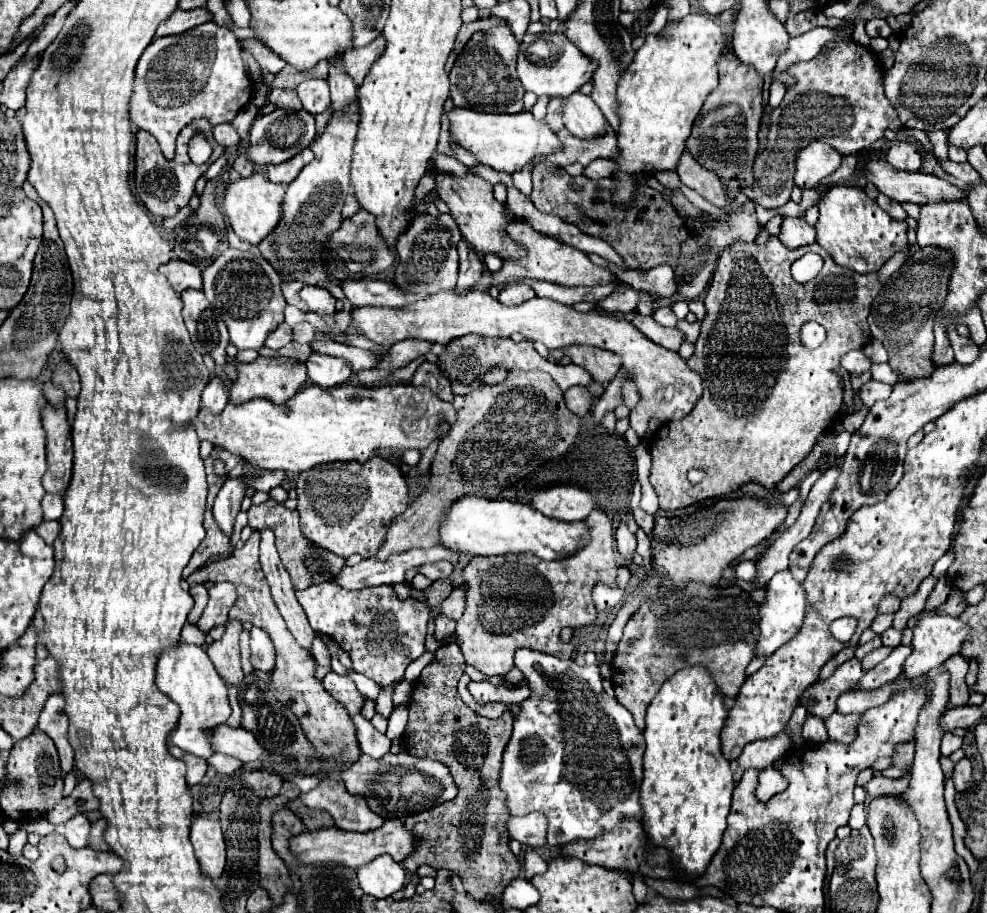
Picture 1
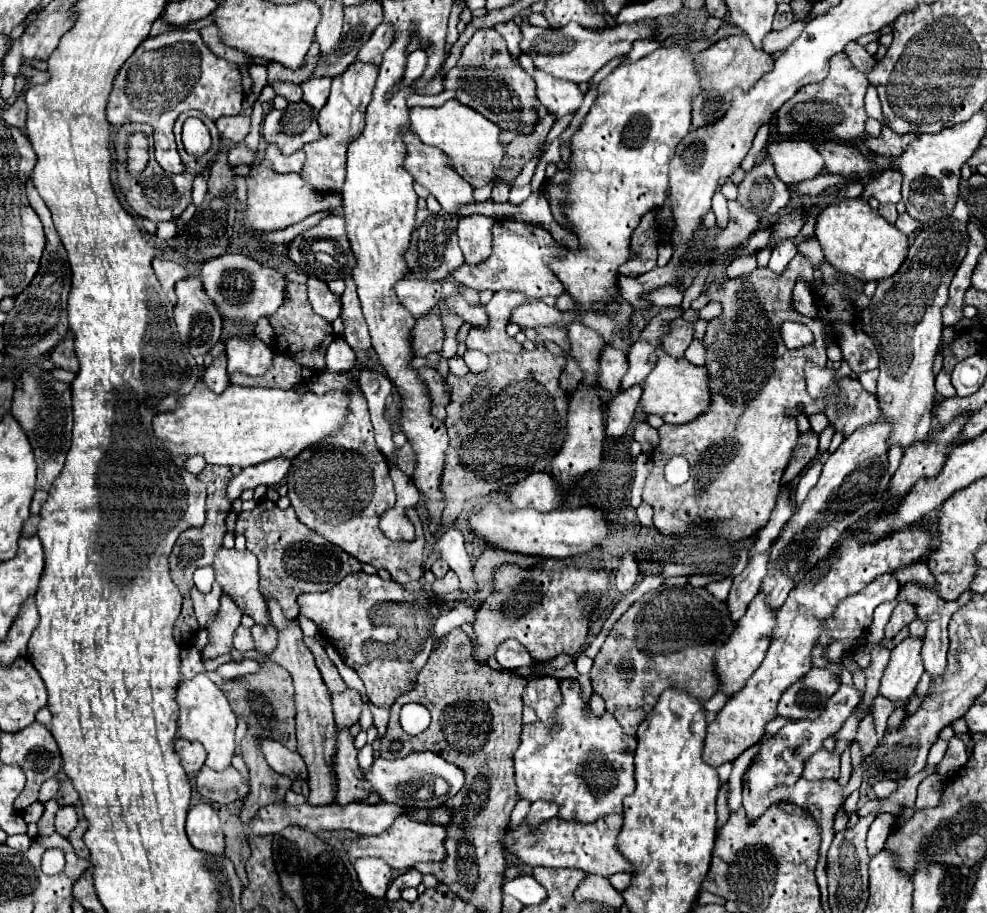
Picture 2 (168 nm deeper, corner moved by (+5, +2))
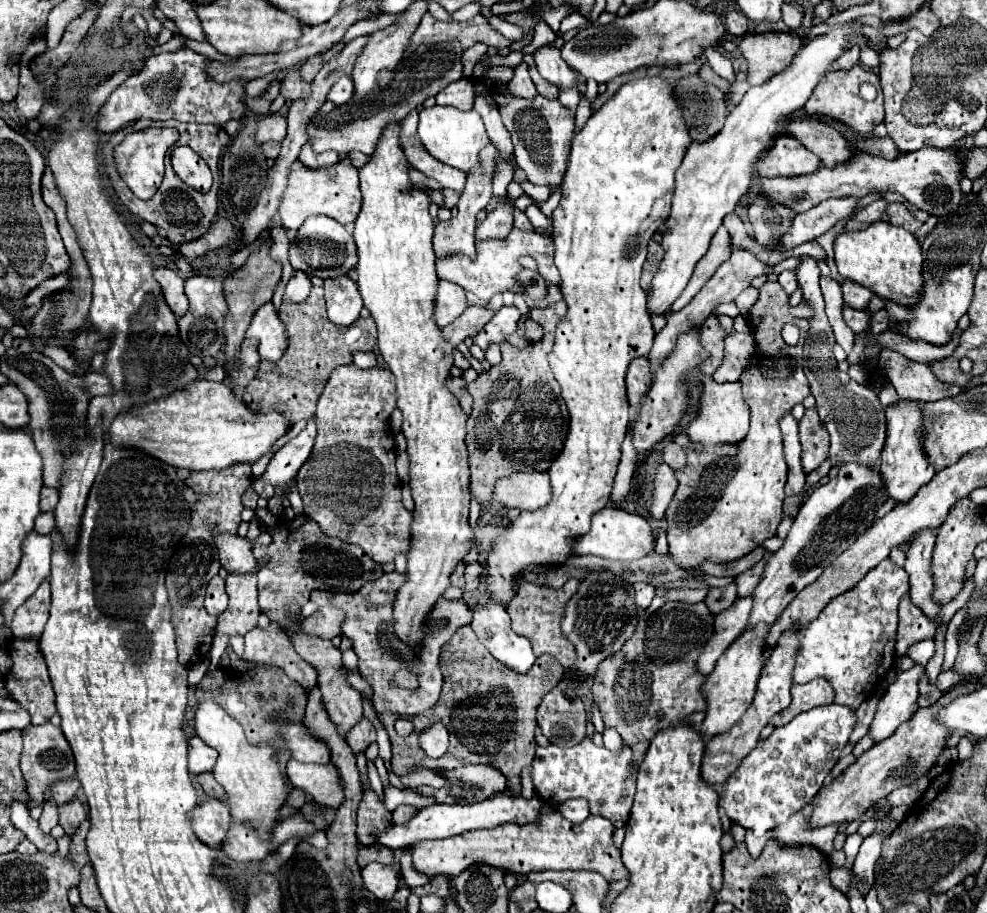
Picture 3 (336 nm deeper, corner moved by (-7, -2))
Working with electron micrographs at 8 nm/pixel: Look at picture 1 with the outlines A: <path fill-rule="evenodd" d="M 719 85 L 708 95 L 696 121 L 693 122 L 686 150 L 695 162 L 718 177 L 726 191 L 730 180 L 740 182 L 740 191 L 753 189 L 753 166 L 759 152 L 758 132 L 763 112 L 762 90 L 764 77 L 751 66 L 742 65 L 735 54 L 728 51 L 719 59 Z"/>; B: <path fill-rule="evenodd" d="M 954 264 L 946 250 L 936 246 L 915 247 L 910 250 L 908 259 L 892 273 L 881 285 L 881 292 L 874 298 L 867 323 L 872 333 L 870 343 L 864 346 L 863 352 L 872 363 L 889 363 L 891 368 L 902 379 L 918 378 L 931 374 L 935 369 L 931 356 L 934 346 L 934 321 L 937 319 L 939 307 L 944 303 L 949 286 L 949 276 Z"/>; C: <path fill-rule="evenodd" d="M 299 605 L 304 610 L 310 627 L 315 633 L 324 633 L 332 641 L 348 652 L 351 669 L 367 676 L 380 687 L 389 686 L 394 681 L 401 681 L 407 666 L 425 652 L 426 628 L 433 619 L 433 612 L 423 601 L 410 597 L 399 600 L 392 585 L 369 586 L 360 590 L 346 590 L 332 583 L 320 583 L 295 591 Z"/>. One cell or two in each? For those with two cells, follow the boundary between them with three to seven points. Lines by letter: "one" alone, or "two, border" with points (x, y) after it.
A: one
B: two, border (873, 337), (880, 340), (886, 347), (888, 352), (887, 362)
C: one

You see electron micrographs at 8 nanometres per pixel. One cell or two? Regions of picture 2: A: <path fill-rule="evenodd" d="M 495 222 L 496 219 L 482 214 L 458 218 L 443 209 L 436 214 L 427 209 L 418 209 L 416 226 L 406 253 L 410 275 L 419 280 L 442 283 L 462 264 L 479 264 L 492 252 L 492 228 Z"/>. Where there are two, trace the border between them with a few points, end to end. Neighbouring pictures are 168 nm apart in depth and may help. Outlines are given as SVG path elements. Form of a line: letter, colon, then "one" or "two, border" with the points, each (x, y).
A: two, border (459, 218), (456, 236), (465, 262)

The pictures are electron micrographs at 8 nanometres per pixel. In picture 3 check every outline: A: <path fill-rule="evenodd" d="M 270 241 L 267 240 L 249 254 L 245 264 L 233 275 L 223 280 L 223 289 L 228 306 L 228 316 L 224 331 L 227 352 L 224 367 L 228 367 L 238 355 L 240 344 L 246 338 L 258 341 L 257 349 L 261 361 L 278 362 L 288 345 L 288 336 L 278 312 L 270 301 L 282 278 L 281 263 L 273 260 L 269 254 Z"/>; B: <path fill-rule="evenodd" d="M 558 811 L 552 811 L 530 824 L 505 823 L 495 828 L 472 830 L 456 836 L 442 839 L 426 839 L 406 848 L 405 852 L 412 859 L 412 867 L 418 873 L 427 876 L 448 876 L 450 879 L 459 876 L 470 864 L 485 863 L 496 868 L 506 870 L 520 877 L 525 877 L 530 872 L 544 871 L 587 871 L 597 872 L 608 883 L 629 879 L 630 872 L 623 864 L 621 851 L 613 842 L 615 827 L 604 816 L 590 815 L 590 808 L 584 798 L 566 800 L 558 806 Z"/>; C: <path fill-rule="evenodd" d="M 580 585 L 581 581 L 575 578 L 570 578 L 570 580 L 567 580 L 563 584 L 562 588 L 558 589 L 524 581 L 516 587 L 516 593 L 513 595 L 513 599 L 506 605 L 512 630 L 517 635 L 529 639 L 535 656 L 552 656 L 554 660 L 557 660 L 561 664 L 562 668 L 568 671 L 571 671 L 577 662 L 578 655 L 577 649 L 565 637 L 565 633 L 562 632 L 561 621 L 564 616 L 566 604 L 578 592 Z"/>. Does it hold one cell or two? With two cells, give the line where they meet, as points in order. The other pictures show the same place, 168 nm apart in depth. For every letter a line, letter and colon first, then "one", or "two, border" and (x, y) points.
A: two, border (269, 303), (264, 303), (251, 316), (244, 334), (246, 337)
B: two, border (559, 811), (561, 815), (573, 823), (579, 823), (589, 814)
C: one

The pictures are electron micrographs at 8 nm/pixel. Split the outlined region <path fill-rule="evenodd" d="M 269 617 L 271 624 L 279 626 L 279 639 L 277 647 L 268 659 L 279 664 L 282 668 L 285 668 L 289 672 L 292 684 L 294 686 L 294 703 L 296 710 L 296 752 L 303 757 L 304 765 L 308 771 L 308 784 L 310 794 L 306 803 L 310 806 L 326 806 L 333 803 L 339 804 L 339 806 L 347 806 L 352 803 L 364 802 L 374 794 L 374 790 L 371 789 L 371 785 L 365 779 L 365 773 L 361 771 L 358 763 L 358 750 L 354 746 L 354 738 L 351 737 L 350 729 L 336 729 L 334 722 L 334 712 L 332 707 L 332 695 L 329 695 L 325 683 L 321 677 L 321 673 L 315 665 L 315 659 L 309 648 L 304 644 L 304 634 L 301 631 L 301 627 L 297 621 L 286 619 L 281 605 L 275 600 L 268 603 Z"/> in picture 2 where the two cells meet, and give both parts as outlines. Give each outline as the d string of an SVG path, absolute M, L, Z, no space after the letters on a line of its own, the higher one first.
M275 600L268 603L271 624L279 626L277 647L268 659L279 664L289 672L294 686L294 703L296 710L296 752L303 757L308 771L310 794L306 803L310 806L326 806L336 803L338 792L337 773L334 757L336 753L336 726L332 707L332 695L329 695L321 673L315 665L315 659L304 644L304 634L297 621L286 619L281 605Z
M350 729L336 731L336 753L334 757L335 773L337 773L338 792L336 804L347 806L352 803L364 802L374 794L371 785L365 779L358 763L358 750L354 746L354 738Z

